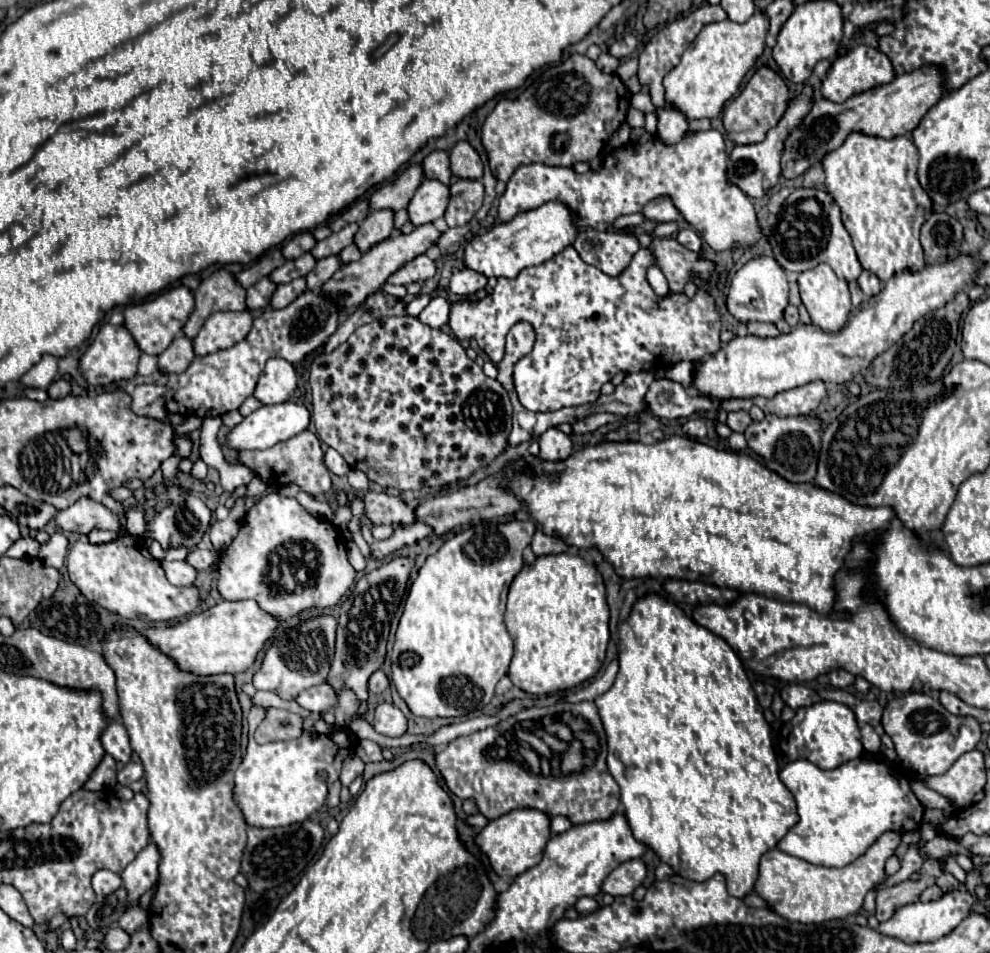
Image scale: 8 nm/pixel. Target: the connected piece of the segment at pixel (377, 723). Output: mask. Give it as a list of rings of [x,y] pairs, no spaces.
[[[379,703],[375,707],[373,727],[375,727],[375,731],[379,731],[387,737],[401,737],[407,733],[407,719],[395,705]]]

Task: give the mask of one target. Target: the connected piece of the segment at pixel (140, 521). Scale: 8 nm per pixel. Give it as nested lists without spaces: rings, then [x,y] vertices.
[[[137,509],[126,511],[127,529],[130,534],[140,536],[145,530],[143,513]]]

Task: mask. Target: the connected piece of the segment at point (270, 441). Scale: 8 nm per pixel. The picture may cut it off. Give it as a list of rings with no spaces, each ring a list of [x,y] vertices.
[[[277,403],[277,405],[263,405],[257,411],[253,411],[251,415],[247,415],[237,427],[233,427],[227,433],[227,447],[233,451],[247,451],[247,449],[269,449],[275,443],[281,443],[293,435],[299,435],[301,431],[305,431],[309,425],[309,411],[305,405],[301,403]]]

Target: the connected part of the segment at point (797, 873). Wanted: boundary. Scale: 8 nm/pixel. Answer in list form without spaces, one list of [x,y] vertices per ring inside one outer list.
[[[887,831],[861,857],[839,869],[813,865],[799,857],[771,849],[763,853],[759,861],[759,877],[753,891],[767,903],[771,911],[789,921],[823,923],[829,919],[845,919],[847,915],[857,913],[863,905],[865,893],[885,879],[885,861],[895,853],[899,841],[899,833]]]

